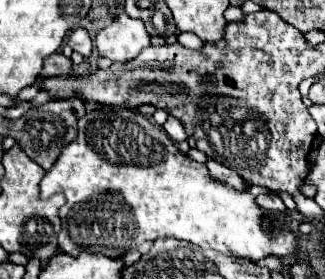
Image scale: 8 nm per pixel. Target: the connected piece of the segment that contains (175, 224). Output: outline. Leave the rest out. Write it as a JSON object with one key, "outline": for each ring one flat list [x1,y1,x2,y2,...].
{"outline":[[101,107,81,117,77,139,63,149,51,171,41,179,39,187,41,199,55,193,63,193,67,199,67,203,59,209,59,249,71,257,77,257,81,251,89,251,123,261,131,249,137,249,143,241,159,237,185,239,203,249,233,253,251,261,267,255,289,255,295,249,295,235,287,227,273,225,271,233,263,233,263,209,255,203,253,195,235,191,233,187,211,179,205,165,181,153,161,127,153,125,147,117,133,109]]}

